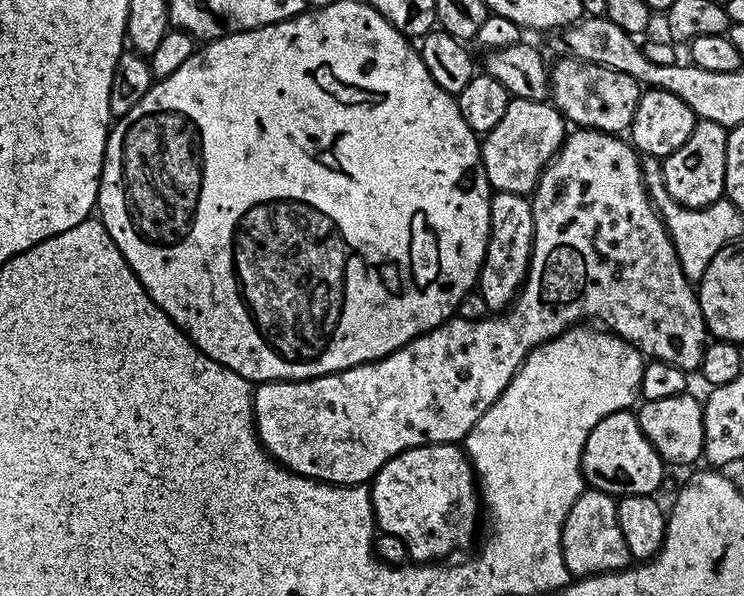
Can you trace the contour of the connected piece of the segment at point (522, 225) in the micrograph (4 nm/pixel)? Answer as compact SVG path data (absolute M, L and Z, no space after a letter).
M493 191L490 202L488 249L480 267L478 281L478 290L486 302L489 313L500 314L512 307L513 300L516 299L521 286L524 285L524 279L528 276L534 241L536 239L531 199L522 194Z

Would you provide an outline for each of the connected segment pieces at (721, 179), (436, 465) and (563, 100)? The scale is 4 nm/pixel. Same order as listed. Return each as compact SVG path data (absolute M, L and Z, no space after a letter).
M697 119L694 130L678 150L663 157L664 185L678 202L687 208L705 208L724 196L726 182L726 142L728 129L718 122Z
M423 444L417 448L406 450L402 454L398 454L394 458L390 458L382 467L380 467L375 476L370 481L370 491L372 493L372 513L376 515L376 527L381 533L393 535L394 538L400 538L405 544L407 559L412 562L421 564L431 564L433 562L444 562L455 552L460 552L463 548L468 548L472 544L472 539L476 536L476 523L480 520L480 512L482 516L482 496L478 491L478 481L476 473L472 471L472 461L468 459L463 447L456 444Z
M564 56L550 68L550 100L569 125L576 128L593 128L596 132L624 134L634 122L642 85L630 74L610 70L606 66Z

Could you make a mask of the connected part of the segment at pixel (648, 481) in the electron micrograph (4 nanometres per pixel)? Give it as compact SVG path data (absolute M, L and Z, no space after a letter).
M615 412L590 430L586 446L582 450L580 472L588 488L597 488L608 496L651 496L659 493L664 480L666 465L654 446L642 434L642 426L636 420L636 412Z

